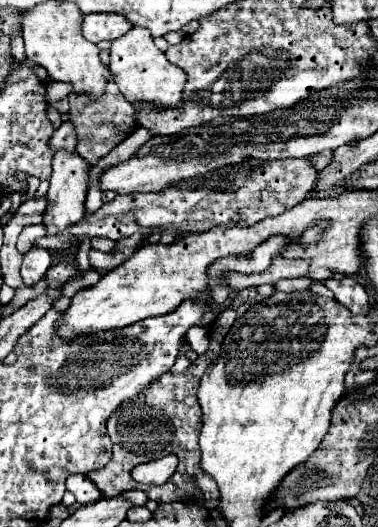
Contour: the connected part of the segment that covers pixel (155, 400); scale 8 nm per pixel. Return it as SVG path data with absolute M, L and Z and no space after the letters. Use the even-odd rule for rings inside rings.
M202 355L198 357L186 371L182 373L166 373L162 375L160 379L152 381L148 389L144 389L138 397L132 397L132 399L126 399L108 419L108 435L112 439L112 459L108 465L104 465L102 469L98 471L90 471L86 473L88 479L100 489L100 493L104 497L114 497L114 495L120 495L124 491L130 491L130 489L142 489L146 491L150 497L154 497L154 501L158 503L166 503L166 501L198 501L202 499L202 503L206 505L206 509L216 509L218 507L218 499L220 499L220 493L218 493L218 487L214 483L214 479L210 475L206 475L202 469L200 469L200 447L198 447L198 435L200 435L200 427L202 427L202 415L200 415L200 403L196 399L196 391L198 391L198 383L200 383L200 377L208 365L208 355ZM170 453L176 453L176 457L180 459L178 461L178 469L176 469L176 475L162 487L148 487L148 485L142 485L142 483L136 483L132 479L132 469L138 465L138 463L148 463L152 459L160 459L164 455L170 455Z

